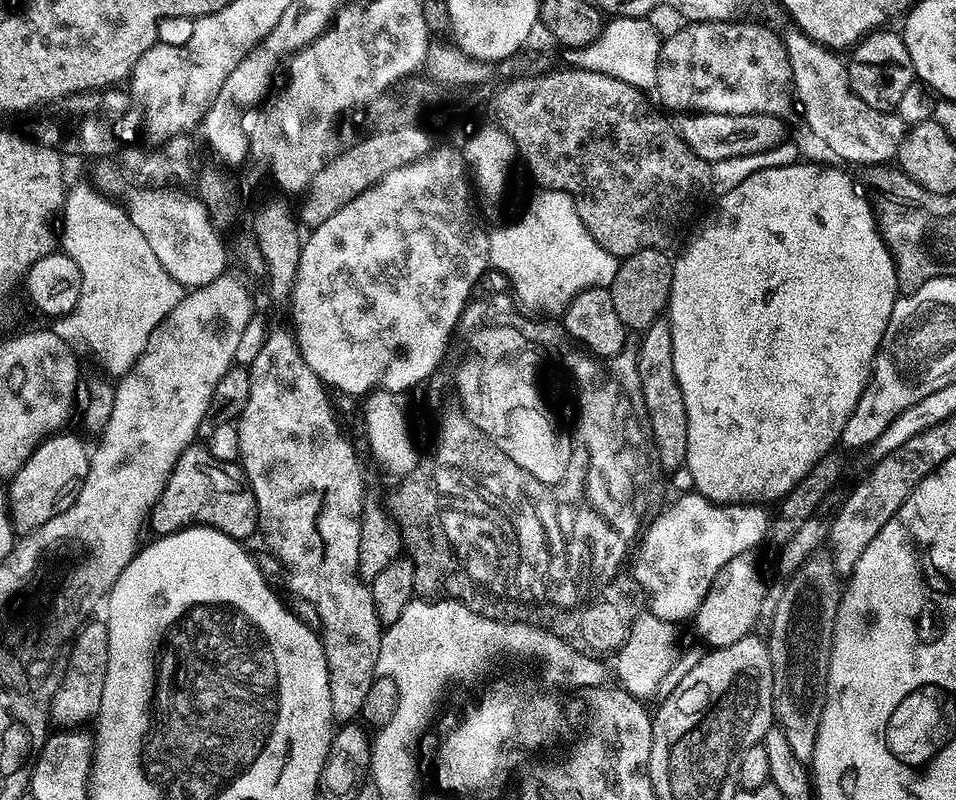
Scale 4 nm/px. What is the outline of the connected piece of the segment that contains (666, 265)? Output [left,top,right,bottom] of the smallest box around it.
[608,248,673,330]

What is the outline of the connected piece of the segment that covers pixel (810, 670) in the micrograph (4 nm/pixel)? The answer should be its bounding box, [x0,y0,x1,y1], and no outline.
[766,555,842,758]

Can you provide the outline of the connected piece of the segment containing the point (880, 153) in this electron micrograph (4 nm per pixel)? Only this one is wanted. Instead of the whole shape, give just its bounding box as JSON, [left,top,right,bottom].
[786,30,906,164]

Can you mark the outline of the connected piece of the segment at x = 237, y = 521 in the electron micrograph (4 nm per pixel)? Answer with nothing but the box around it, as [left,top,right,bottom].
[150,442,258,542]

